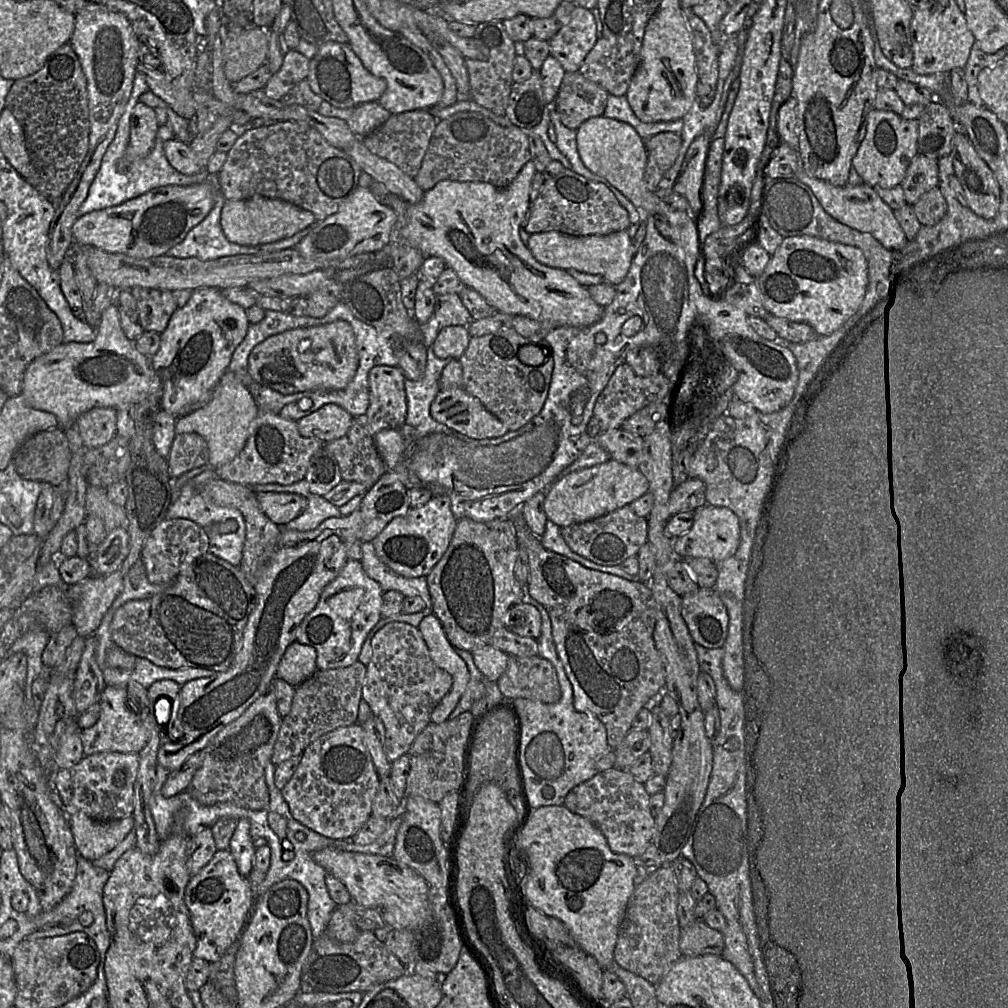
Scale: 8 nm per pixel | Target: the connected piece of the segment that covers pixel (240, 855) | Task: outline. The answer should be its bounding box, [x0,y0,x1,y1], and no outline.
[230,818,255,877]

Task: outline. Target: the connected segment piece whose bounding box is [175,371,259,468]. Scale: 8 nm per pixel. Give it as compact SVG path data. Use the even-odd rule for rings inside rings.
M227 371L213 391L212 400L204 407L182 417L177 417L176 434L198 433L208 443L209 464L212 468L232 461L244 448L249 427L259 413L259 406L250 392L233 371Z

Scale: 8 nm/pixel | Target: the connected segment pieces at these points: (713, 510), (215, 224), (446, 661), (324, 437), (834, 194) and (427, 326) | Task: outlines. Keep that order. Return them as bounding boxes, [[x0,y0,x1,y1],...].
[[672,505,740,562],[164,193,317,261],[418,613,470,724],[297,404,353,443],[794,166,909,251],[421,294,472,347]]

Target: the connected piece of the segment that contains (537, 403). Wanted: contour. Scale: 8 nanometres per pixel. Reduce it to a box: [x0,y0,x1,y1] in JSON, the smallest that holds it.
[458,328,554,432]

